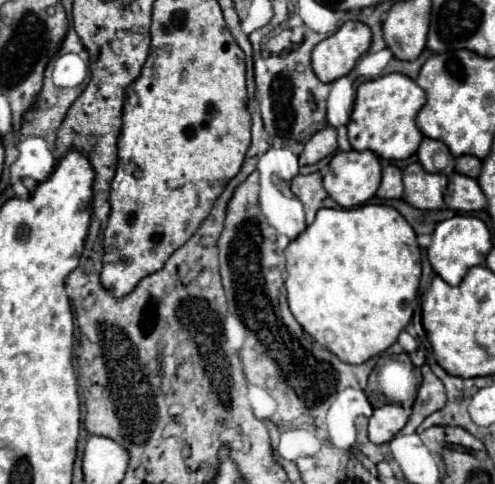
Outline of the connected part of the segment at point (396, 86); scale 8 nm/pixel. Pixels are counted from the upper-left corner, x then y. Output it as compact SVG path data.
M384 74L374 80L366 80L356 90L356 102L350 116L348 136L354 150L372 150L386 160L406 160L410 158L420 142L422 132L416 128L416 114L424 106L424 90L404 74Z

